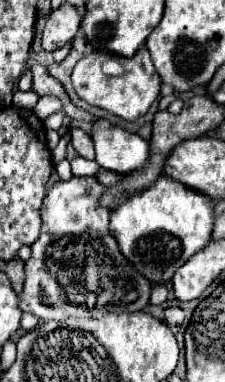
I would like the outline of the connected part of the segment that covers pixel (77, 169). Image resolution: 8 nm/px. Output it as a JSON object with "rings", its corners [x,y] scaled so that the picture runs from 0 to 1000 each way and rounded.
{"rings":[[[364,411],[320,416],[320,421],[311,421],[311,432],[320,432],[320,458],[329,458],[329,463],[418,458],[418,453],[444,442],[444,437],[427,437],[427,427],[418,427],[418,421],[382,421],[382,416],[364,416]]]}

